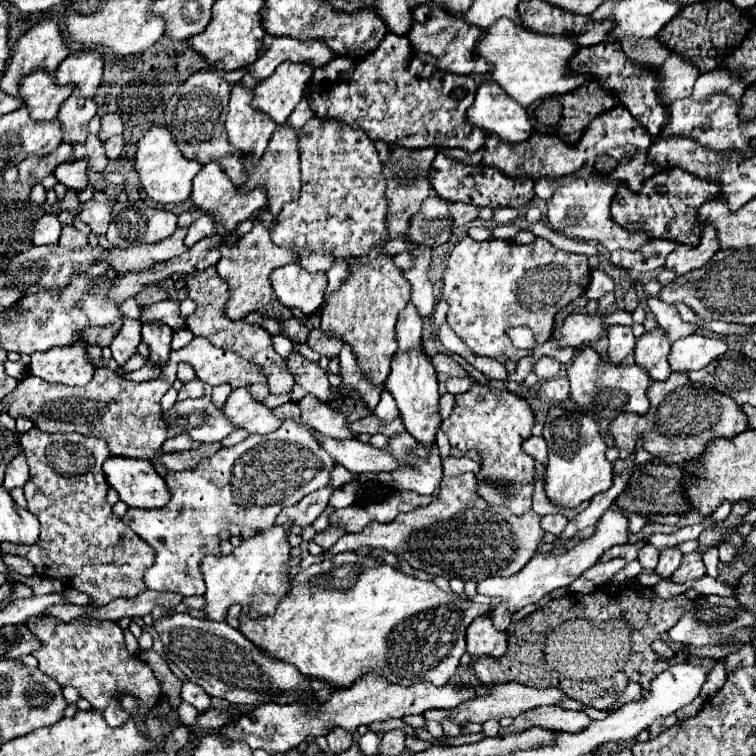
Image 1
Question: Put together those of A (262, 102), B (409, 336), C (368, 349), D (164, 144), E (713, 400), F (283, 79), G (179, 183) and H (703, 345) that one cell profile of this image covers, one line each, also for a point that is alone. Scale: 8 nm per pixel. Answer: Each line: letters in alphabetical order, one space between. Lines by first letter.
A F
B
C
D G
E
H

